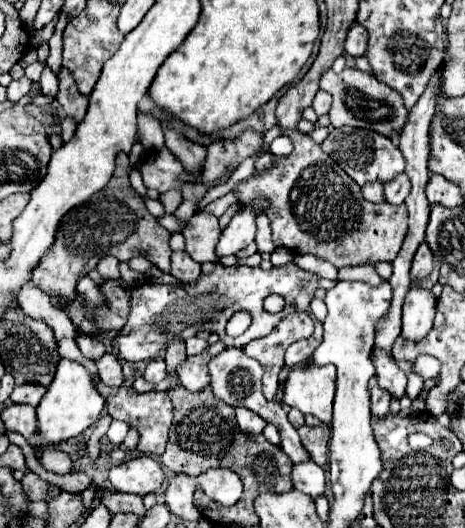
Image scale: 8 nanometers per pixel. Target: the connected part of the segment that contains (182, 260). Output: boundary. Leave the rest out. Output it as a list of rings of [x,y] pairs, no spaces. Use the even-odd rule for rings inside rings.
[[[174,251],[170,257],[170,275],[182,283],[192,283],[200,277],[200,265],[186,251]]]

